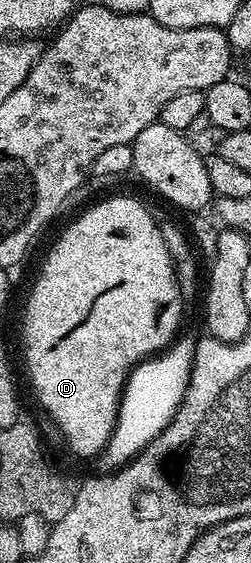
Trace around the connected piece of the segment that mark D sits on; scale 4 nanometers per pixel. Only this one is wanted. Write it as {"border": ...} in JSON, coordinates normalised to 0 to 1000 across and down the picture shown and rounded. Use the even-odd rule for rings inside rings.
{"border":[[[434,352],[422,359],[386,359],[359,373],[339,373],[259,410],[243,425],[195,444],[179,467],[163,472],[163,488],[131,501],[131,517],[100,536],[100,574],[84,579],[84,600],[100,606],[100,650],[116,655],[116,671],[131,677],[131,693],[163,712],[171,726],[195,734],[195,742],[243,762],[259,785],[323,813],[382,815],[430,789],[462,758],[466,735],[482,718],[482,702],[514,664],[562,643],[598,632],[653,623],[693,606],[709,591],[705,577],[721,572],[721,542],[729,531],[705,508],[705,481],[673,453],[665,433],[641,417],[633,394],[610,389],[610,380],[562,359],[530,352]]]}

